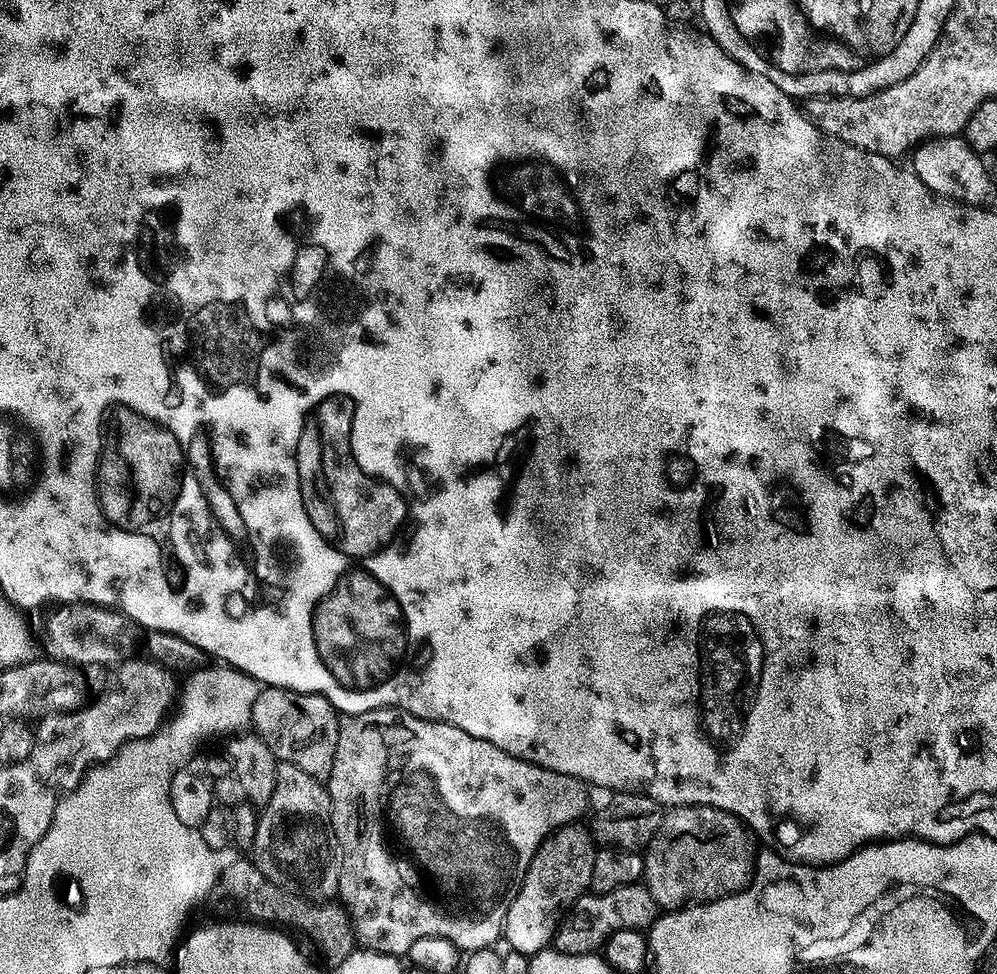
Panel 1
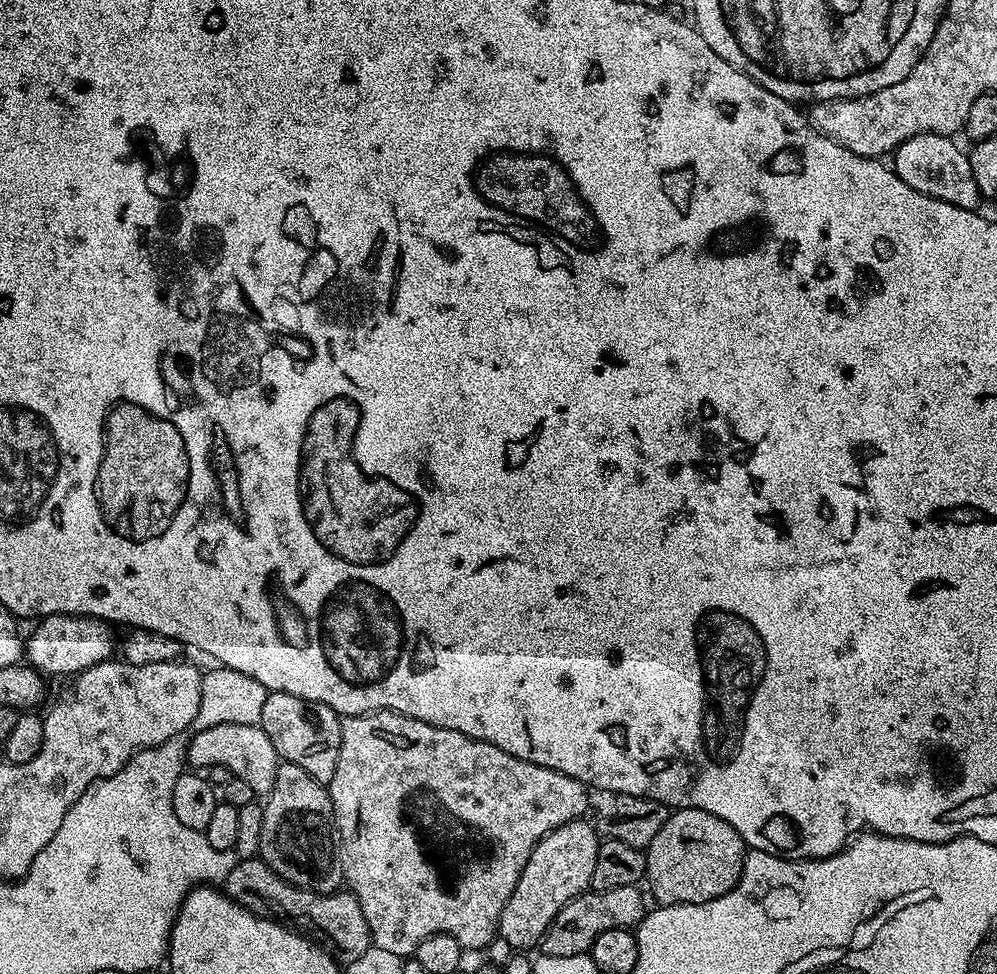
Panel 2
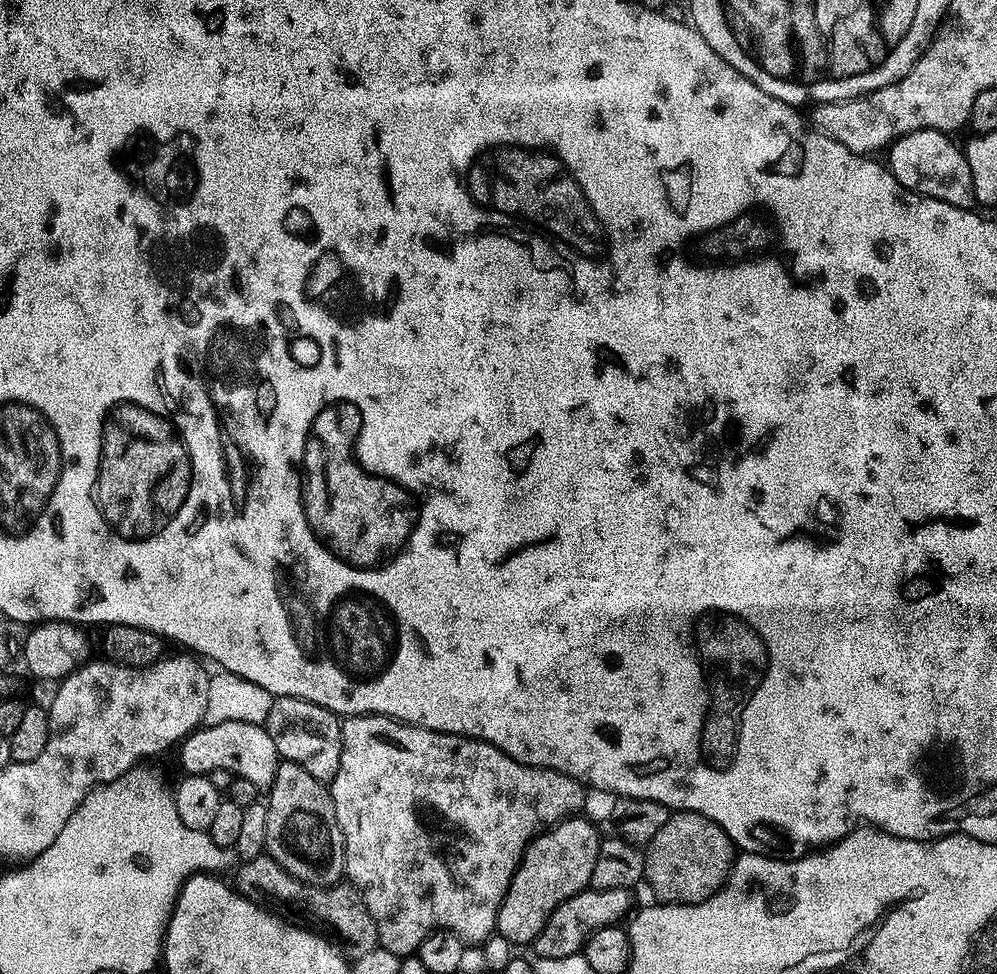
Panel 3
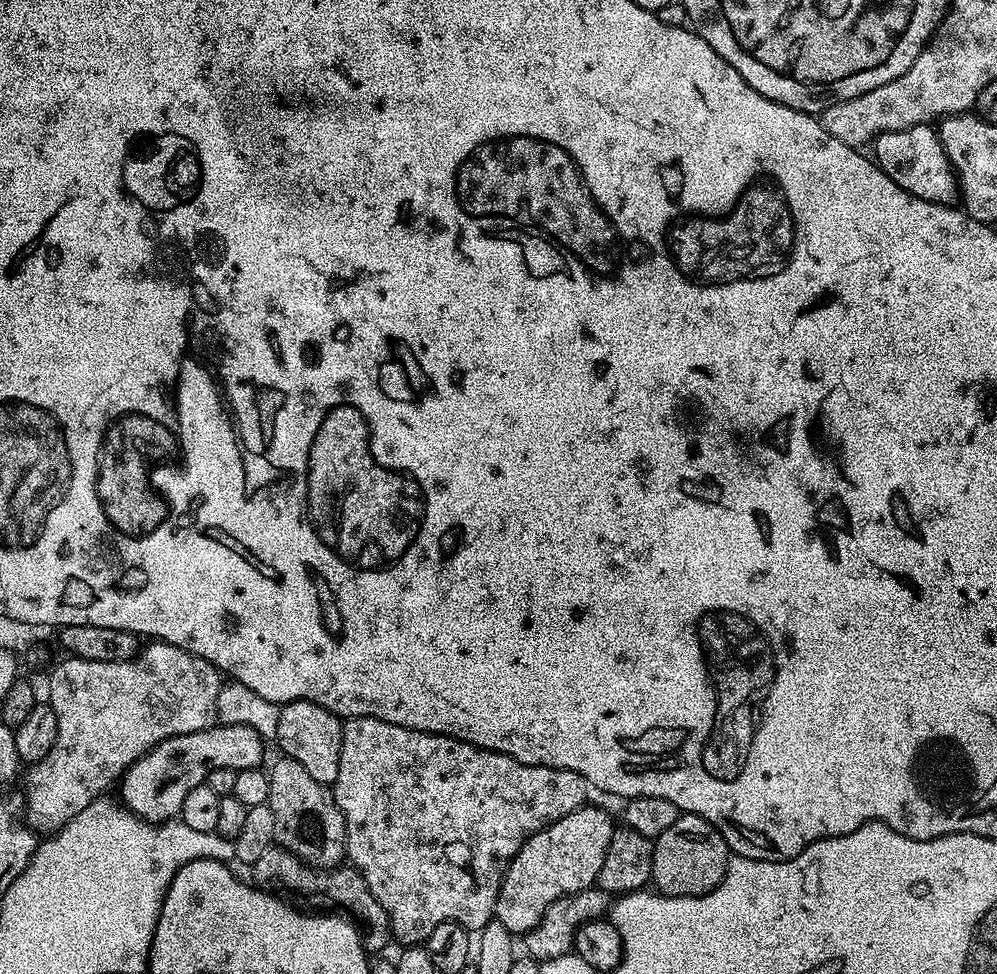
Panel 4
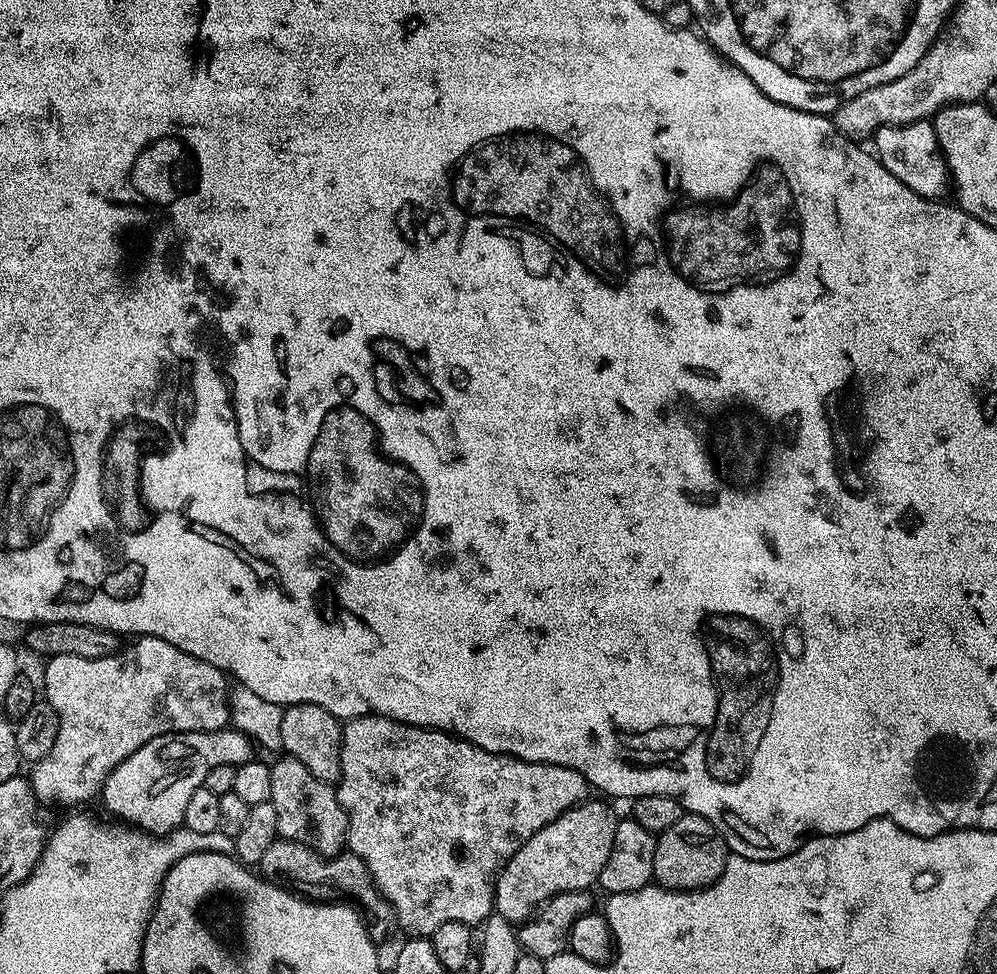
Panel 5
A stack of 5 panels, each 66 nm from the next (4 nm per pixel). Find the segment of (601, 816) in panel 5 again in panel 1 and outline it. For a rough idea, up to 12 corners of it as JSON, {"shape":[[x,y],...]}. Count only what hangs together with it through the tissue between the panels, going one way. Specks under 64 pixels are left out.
{"shape":[[577,822],[545,838],[503,939],[529,958],[591,889],[597,845]]}

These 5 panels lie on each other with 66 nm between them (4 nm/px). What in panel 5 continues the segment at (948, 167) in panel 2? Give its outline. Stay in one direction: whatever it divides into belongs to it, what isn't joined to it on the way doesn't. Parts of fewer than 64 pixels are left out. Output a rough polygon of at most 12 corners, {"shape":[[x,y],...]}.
{"shape":[[931,119],[879,128],[874,155],[928,200],[949,191]]}

